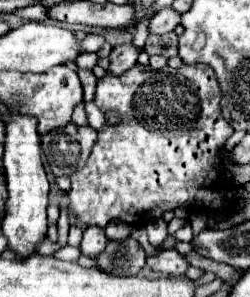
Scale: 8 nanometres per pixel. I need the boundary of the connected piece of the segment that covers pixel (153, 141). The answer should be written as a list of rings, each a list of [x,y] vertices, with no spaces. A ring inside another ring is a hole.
[[[136,64],[118,78],[106,74],[98,80],[94,102],[102,112],[116,110],[122,116],[122,122],[116,126],[106,126],[98,132],[98,140],[86,166],[70,176],[70,210],[80,222],[100,228],[106,228],[110,220],[122,220],[130,226],[144,226],[150,218],[160,218],[166,210],[174,210],[176,206],[204,206],[208,210],[220,210],[230,204],[228,198],[232,192],[220,188],[222,180],[218,174],[218,152],[234,130],[220,114],[220,88],[210,66],[196,64],[182,66],[178,70],[166,66],[158,72]],[[144,116],[156,118],[146,124]]]

